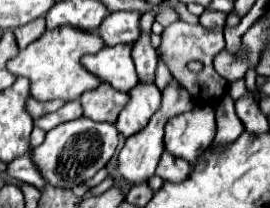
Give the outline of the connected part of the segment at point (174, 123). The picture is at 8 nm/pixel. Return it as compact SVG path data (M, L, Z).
M196 105L188 113L180 113L180 115L172 117L168 121L164 143L166 143L166 149L174 157L182 157L188 163L196 163L198 157L200 157L200 153L206 151L212 145L214 137L216 137L216 115L214 115L214 107L212 105Z

